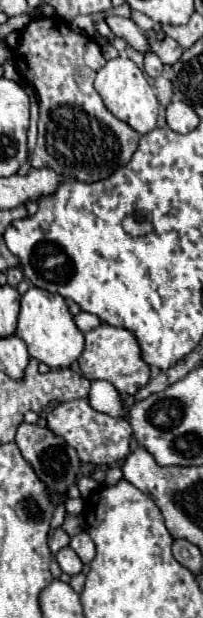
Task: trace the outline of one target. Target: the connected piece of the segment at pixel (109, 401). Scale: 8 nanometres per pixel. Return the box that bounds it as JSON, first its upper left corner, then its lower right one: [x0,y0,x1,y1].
[87,381,123,417]

